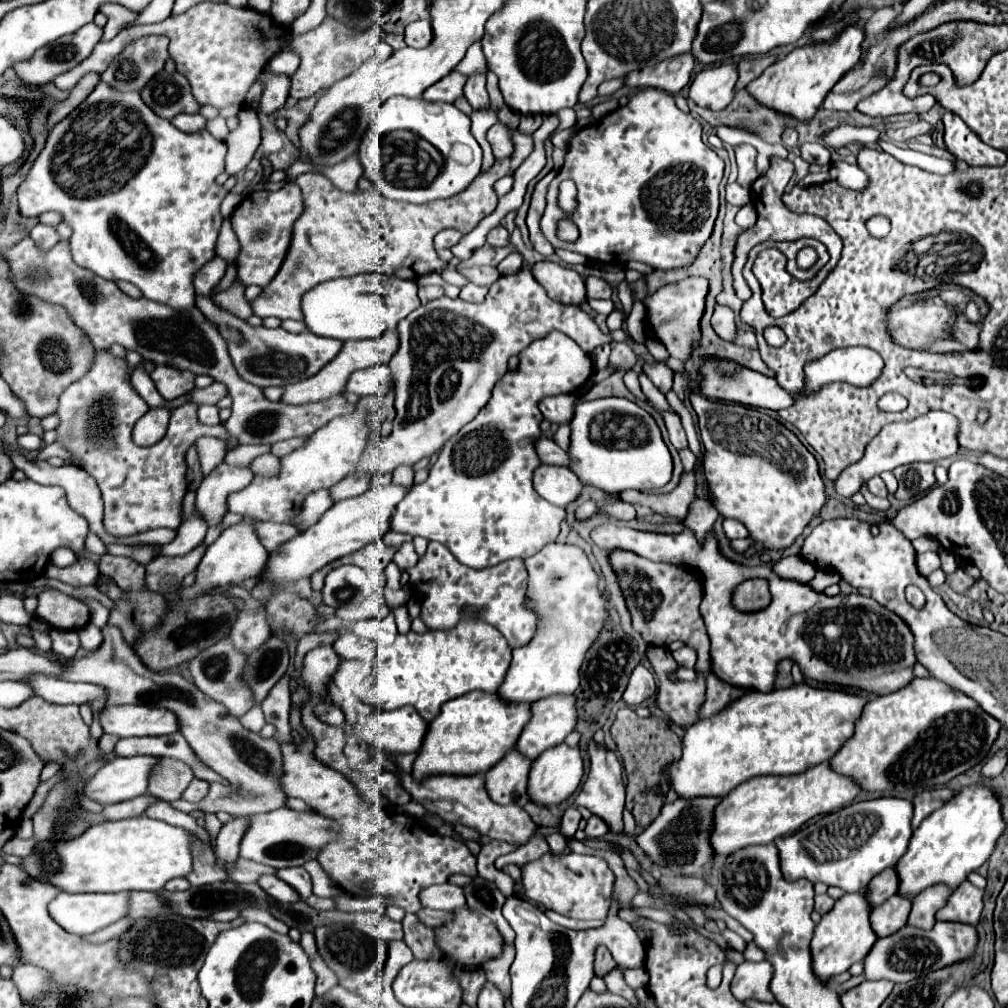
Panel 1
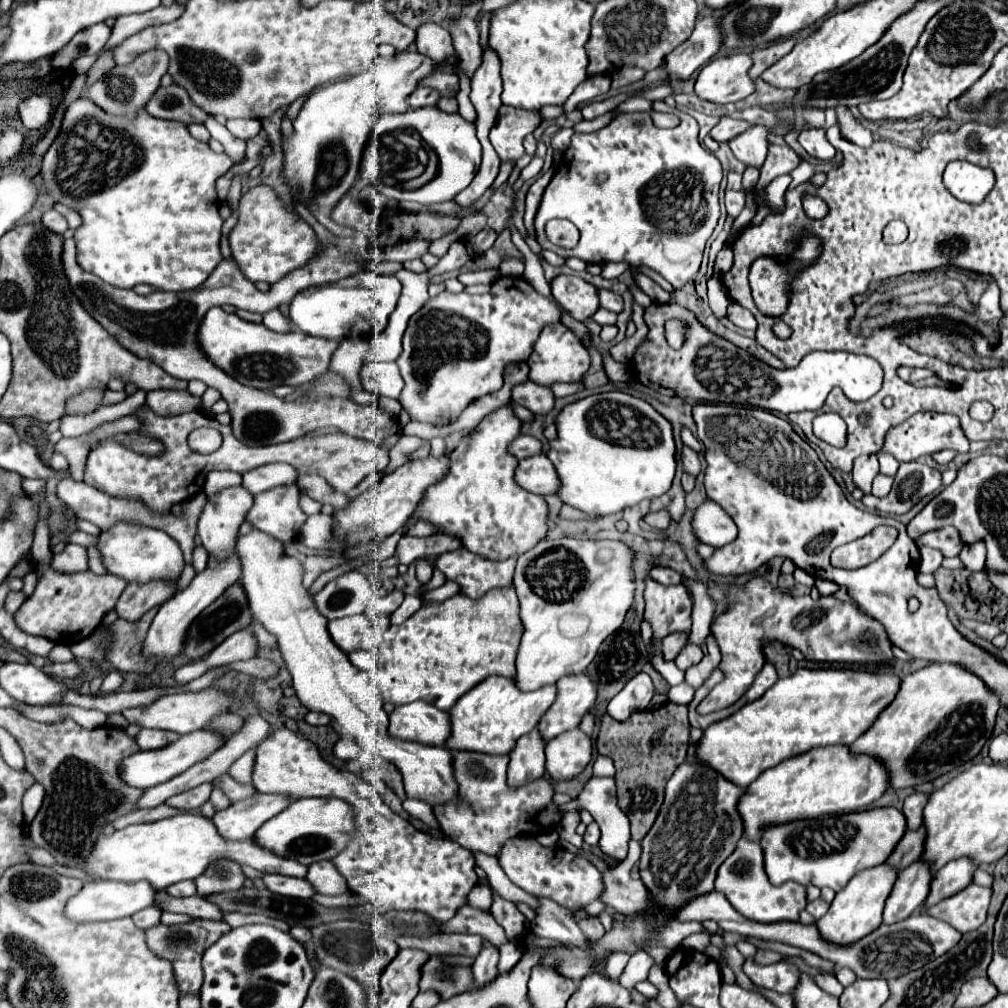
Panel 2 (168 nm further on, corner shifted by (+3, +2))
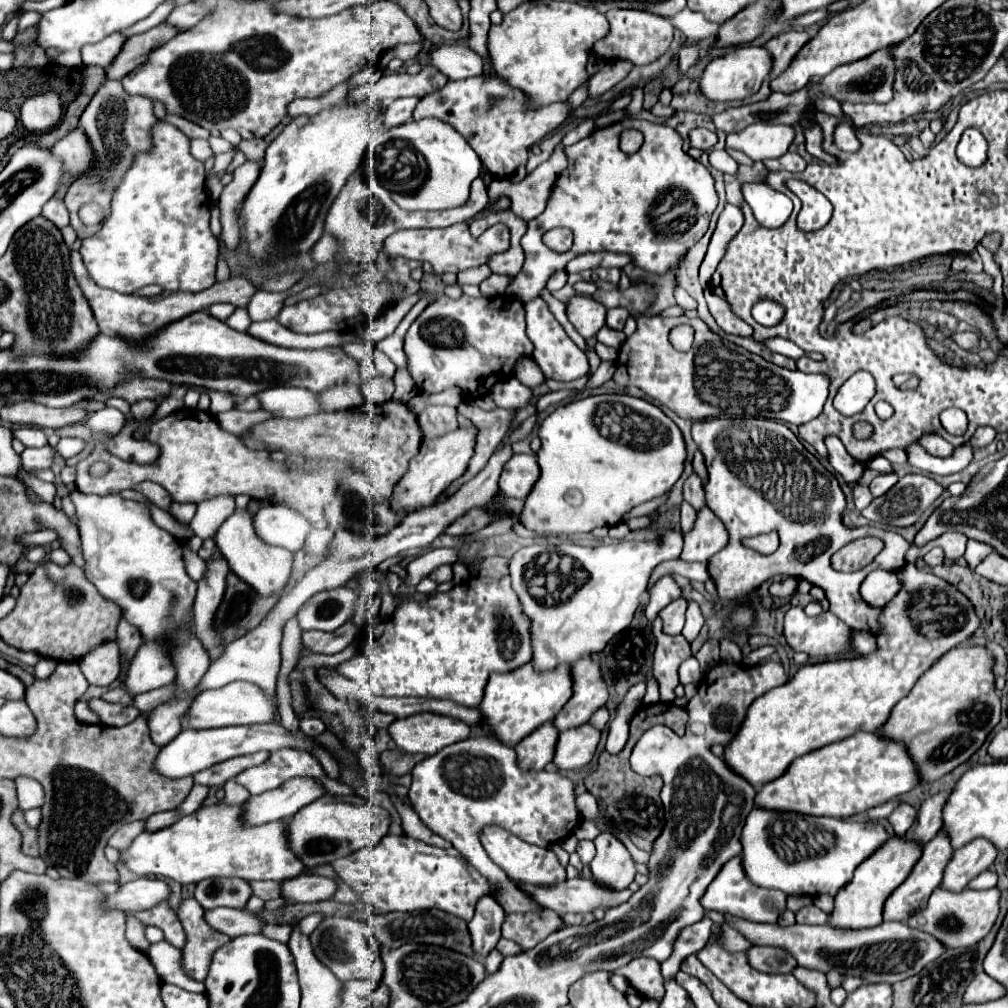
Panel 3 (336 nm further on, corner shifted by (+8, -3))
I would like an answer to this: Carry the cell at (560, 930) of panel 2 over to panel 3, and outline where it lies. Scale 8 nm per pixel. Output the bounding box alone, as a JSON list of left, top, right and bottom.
[408,734,580,912]

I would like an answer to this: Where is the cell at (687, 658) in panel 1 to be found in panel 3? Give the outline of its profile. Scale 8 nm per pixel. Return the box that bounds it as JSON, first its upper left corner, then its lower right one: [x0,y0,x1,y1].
[680,660,702,684]

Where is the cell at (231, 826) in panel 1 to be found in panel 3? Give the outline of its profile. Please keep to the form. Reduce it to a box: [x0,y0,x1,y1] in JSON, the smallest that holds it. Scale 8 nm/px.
[244,778,324,824]

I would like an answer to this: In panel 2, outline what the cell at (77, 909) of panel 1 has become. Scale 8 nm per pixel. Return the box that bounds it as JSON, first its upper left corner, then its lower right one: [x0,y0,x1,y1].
[65,881,155,923]

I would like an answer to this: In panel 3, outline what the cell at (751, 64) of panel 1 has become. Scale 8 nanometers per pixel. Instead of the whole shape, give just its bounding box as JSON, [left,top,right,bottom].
[764,30,810,80]

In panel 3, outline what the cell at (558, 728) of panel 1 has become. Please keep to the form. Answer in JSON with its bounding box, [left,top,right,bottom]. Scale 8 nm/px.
[554,658,608,730]

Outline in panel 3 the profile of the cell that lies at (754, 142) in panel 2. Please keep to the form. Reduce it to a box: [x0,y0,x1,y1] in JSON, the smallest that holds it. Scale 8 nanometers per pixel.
[726,124,796,161]

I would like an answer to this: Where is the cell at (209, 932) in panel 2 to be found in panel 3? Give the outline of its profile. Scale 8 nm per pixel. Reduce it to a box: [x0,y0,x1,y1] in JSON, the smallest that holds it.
[178,900,230,980]

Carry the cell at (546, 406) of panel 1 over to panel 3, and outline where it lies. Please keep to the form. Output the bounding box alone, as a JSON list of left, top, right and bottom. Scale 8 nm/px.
[490,378,532,410]

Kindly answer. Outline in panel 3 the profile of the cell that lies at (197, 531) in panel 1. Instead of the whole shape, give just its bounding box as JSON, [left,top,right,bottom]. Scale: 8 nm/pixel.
[70,490,210,746]

